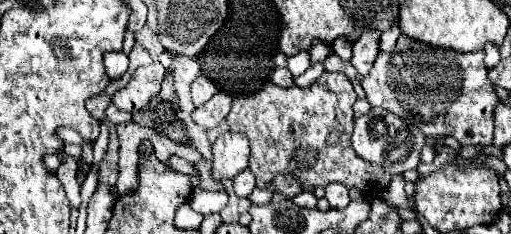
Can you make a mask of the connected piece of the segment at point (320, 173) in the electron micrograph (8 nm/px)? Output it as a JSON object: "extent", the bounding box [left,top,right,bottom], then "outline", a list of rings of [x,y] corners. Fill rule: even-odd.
{"extent":[226,73,392,193],"outline":[[[322,73],[310,87],[278,87],[266,83],[252,95],[238,95],[226,117],[230,131],[244,133],[250,139],[250,171],[256,175],[256,187],[266,189],[278,173],[290,173],[302,189],[326,187],[332,181],[362,193],[380,193],[392,179],[382,167],[374,167],[354,155],[350,147],[352,105],[356,101],[352,83],[342,73]]]}

